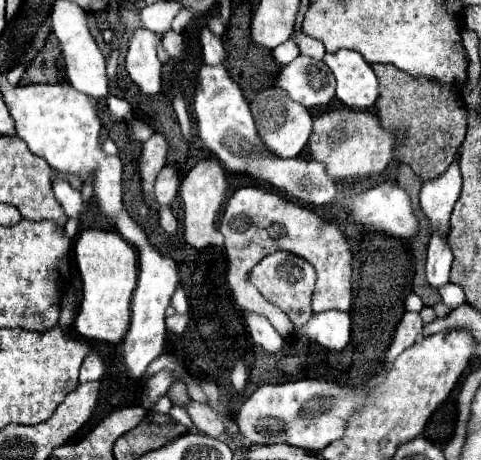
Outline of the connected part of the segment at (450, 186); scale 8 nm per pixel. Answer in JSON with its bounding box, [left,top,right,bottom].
[421,158,461,234]

